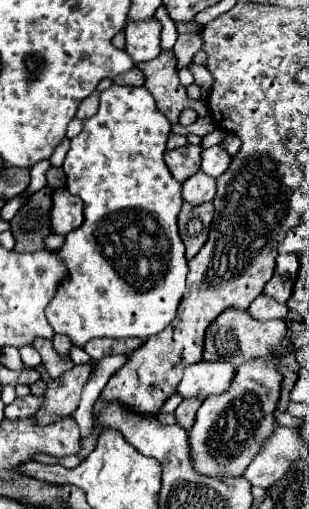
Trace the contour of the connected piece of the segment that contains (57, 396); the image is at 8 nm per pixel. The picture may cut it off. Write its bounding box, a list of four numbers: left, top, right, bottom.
[35,361,95,423]

